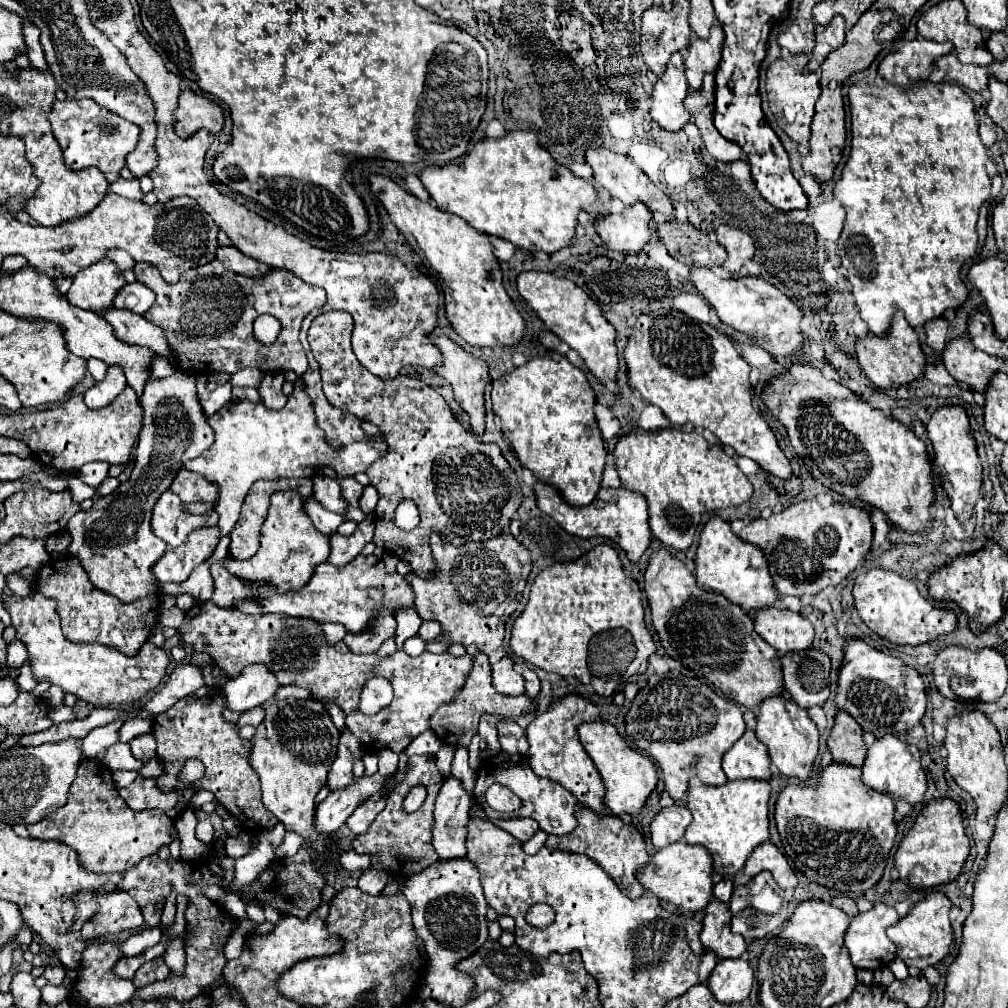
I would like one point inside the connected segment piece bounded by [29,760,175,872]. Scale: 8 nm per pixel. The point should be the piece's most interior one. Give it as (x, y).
(109, 837)

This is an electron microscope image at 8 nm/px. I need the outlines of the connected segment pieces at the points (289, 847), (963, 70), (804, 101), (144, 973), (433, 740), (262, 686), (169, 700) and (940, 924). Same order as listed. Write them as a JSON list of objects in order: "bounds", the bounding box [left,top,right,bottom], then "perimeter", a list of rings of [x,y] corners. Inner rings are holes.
[{"bounds":[277,832,303,858],"perimeter":[[[287,832],[285,834],[285,840],[283,840],[283,844],[277,848],[277,858],[285,858],[285,856],[293,856],[301,846],[303,846],[303,838],[299,836],[299,834],[291,834],[291,832]]]},{"bounds":[937,56,991,92],"perimeter":[[[943,56],[937,60],[937,68],[943,68],[945,70],[945,76],[949,80],[949,72],[953,70],[955,78],[957,80],[949,80],[949,82],[955,82],[963,88],[969,88],[969,90],[975,90],[975,92],[983,92],[987,90],[987,82],[989,82],[989,76],[991,76],[991,70],[989,68],[979,68],[979,66],[963,66],[959,64],[955,58],[951,56]],[[949,64],[953,68],[949,68]]]},{"bounds":[767,54,821,146],"perimeter":[[[807,54],[791,56],[791,58],[779,58],[775,60],[767,70],[767,96],[771,112],[777,118],[777,124],[781,130],[797,144],[807,146],[811,138],[811,120],[815,114],[815,102],[821,94],[819,78],[815,72],[805,72],[805,66],[809,62]]]},{"bounds":[133,958,169,988],"perimeter":[[[155,958],[151,964],[143,964],[143,966],[135,972],[133,982],[135,982],[135,986],[143,988],[143,986],[153,984],[153,982],[157,982],[157,980],[165,980],[167,976],[169,976],[169,968],[165,966],[163,958]]]},{"bounds":[405,730,441,756],"perimeter":[[[425,730],[423,734],[419,734],[405,750],[407,756],[415,756],[415,754],[431,754],[435,756],[437,750],[439,750],[441,742],[433,730]]]},{"bounds":[223,664,279,712],"perimeter":[[[263,664],[247,666],[237,678],[229,680],[223,686],[227,696],[227,706],[237,712],[247,712],[255,706],[261,706],[265,700],[273,698],[279,690],[279,682],[271,670]]]},{"bounds":[143,664,205,714],"perimeter":[[[179,664],[173,674],[167,678],[167,684],[161,686],[153,700],[147,702],[147,706],[143,706],[147,712],[151,714],[159,714],[165,712],[167,708],[171,708],[177,700],[193,694],[195,690],[199,690],[201,686],[205,686],[203,682],[203,674],[201,668],[195,664]]]},{"bounds":[887,892,953,970],"perimeter":[[[929,892],[925,900],[915,904],[909,910],[909,914],[899,920],[899,924],[887,930],[889,940],[897,946],[897,956],[907,966],[925,970],[927,966],[935,966],[945,956],[949,956],[949,950],[953,946],[953,928],[949,922],[949,910],[951,910],[951,900],[943,892]]]}]

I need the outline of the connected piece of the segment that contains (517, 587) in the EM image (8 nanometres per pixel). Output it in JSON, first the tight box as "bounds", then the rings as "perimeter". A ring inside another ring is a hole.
{"bounds":[405,532,531,696],"perimeter":[[[503,532],[497,538],[491,538],[487,542],[467,542],[465,546],[451,546],[451,544],[443,542],[441,536],[433,534],[431,550],[433,550],[433,558],[437,562],[435,578],[423,580],[415,574],[405,576],[407,582],[415,590],[417,614],[421,616],[421,620],[437,620],[443,626],[441,634],[447,636],[445,642],[461,644],[465,648],[475,644],[479,652],[487,654],[487,658],[491,662],[491,670],[493,670],[493,686],[499,694],[505,694],[505,696],[525,694],[525,680],[521,678],[521,674],[515,672],[513,660],[509,658],[509,654],[505,650],[505,626],[507,626],[507,620],[517,610],[517,604],[523,596],[523,588],[525,588],[529,572],[531,572],[529,550],[523,544],[519,544],[509,532]]]}

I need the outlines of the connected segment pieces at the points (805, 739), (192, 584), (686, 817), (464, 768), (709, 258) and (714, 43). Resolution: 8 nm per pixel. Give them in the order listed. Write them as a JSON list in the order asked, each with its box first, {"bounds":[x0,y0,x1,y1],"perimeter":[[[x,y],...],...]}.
[{"bounds":[757,696,819,782],"perimeter":[[[785,696],[767,698],[757,708],[757,738],[767,746],[771,762],[783,776],[799,778],[807,782],[813,772],[813,762],[819,752],[819,732],[815,722],[809,718],[807,710],[787,700]]]},{"bounds":[163,562,213,600],"perimeter":[[[203,562],[199,564],[191,576],[181,582],[181,584],[163,584],[163,594],[171,594],[171,596],[179,596],[179,594],[189,594],[195,600],[211,600],[213,594],[213,578],[209,572],[209,564]]]},{"bounds":[651,806,691,848],"perimeter":[[[685,806],[663,808],[651,822],[651,838],[653,846],[665,848],[683,838],[685,828],[691,824],[691,812]]]},{"bounds":[451,748,475,794],"perimeter":[[[457,748],[453,762],[451,762],[451,770],[453,776],[459,778],[459,782],[463,782],[467,794],[473,794],[475,788],[475,772],[469,768],[469,756],[467,756],[467,748]]]},{"bounds":[657,220,727,268],"perimeter":[[[677,220],[665,222],[657,228],[657,234],[667,246],[669,254],[689,268],[715,268],[721,266],[727,258],[727,252],[719,242],[713,242],[707,234],[699,232],[691,224],[681,224]]]},{"bounds":[685,26,723,92],"perimeter":[[[713,26],[711,38],[701,40],[693,38],[691,46],[687,50],[689,56],[685,56],[685,74],[690,92],[700,90],[703,84],[703,74],[715,74],[721,58],[721,48],[723,48],[723,30],[721,26]]]}]

